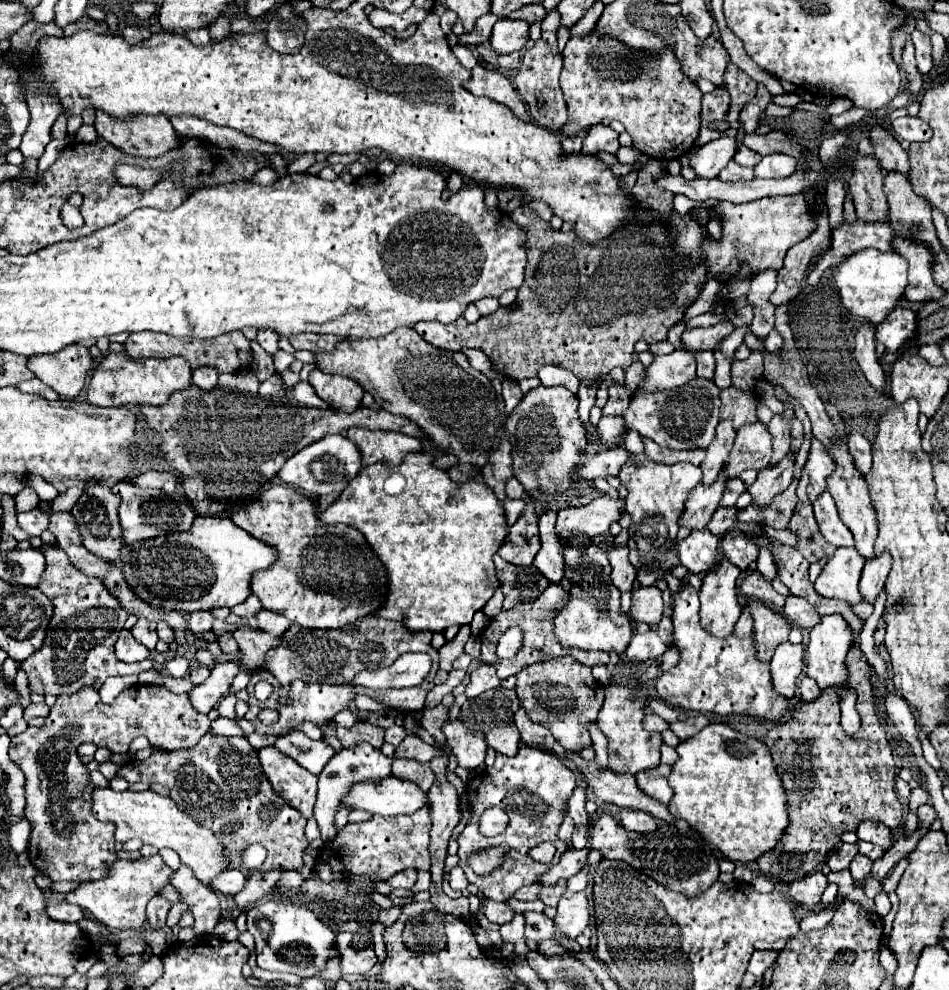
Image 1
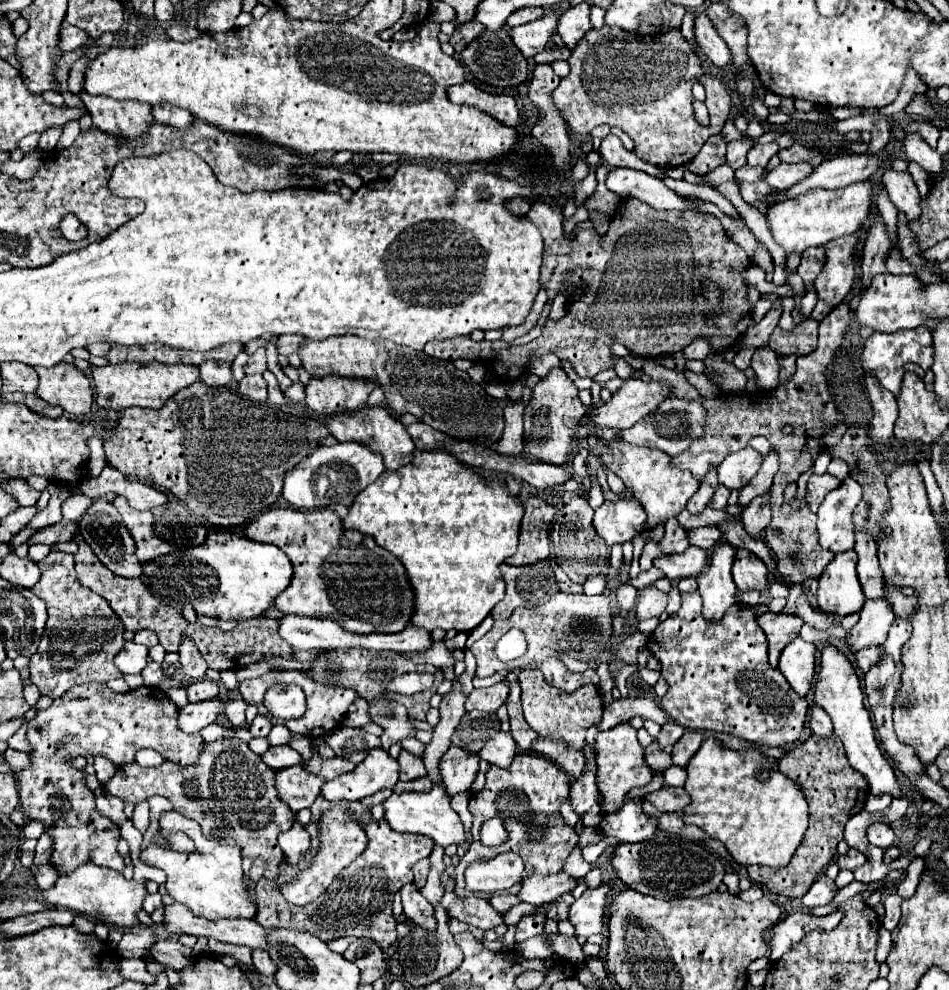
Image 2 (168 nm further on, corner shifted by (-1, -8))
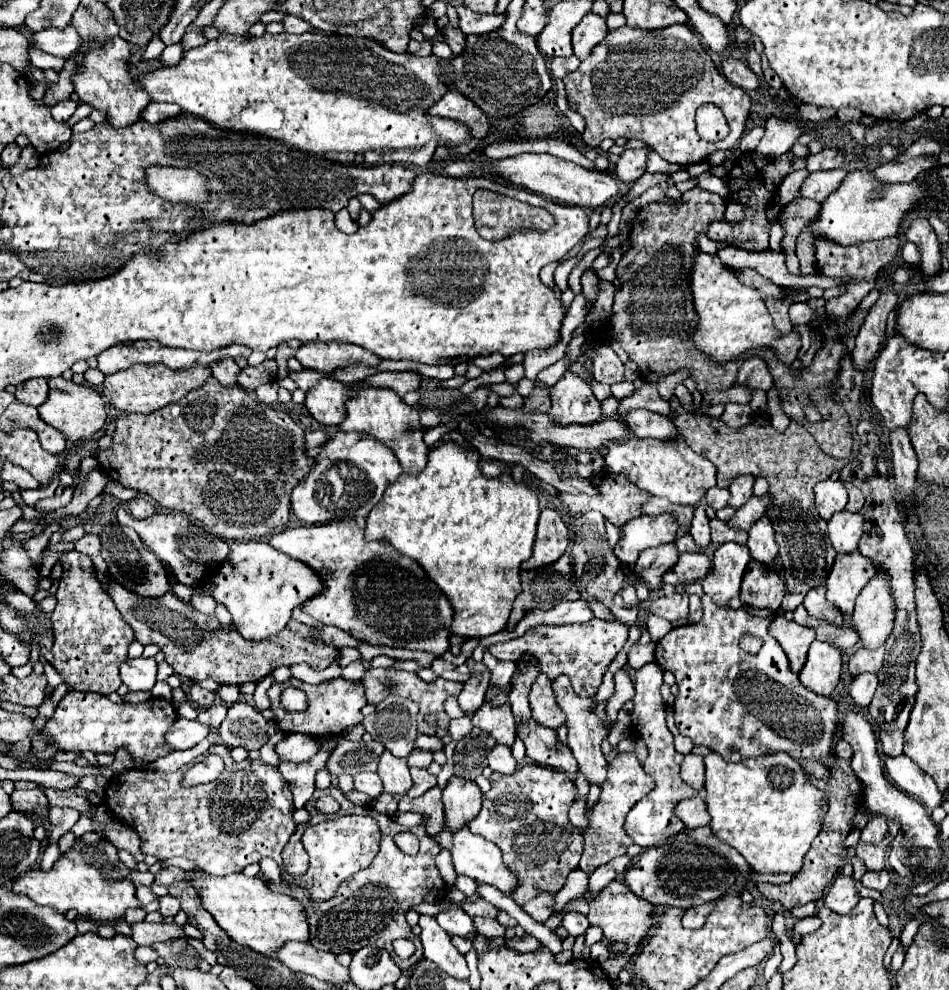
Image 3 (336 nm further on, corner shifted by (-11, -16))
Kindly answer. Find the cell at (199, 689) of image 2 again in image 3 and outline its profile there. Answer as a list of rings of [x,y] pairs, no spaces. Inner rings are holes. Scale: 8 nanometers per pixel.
[[[213,704],[213,706],[209,706],[209,708],[199,710],[197,720],[199,720],[201,724],[209,726],[211,732],[217,732],[217,728],[219,728],[219,724],[223,722],[225,714],[227,714],[227,706],[225,706],[225,704]]]

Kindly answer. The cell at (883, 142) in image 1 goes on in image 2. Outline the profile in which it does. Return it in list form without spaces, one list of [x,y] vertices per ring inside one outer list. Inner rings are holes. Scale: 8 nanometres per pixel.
[[[883,170],[883,186],[897,206],[897,210],[903,210],[907,214],[907,220],[915,220],[919,216],[919,192],[909,172],[897,172],[897,170]]]

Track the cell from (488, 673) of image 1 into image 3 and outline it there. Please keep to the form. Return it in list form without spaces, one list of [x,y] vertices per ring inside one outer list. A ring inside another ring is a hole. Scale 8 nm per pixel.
[[[485,702],[481,706],[481,710],[473,714],[471,720],[473,720],[473,726],[477,726],[479,730],[493,736],[497,744],[505,744],[509,748],[513,746],[513,742],[515,742],[515,720],[513,720],[513,712],[511,712],[509,704],[493,708]]]

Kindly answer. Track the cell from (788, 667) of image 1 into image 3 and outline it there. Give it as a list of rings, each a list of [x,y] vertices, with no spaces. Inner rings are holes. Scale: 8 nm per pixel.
[[[815,640],[809,648],[807,662],[799,674],[801,684],[815,694],[829,696],[839,684],[843,664],[843,650],[829,642]]]

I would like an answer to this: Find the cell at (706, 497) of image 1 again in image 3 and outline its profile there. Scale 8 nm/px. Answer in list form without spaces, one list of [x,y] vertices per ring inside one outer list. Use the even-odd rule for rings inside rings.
[[[661,544],[647,548],[633,566],[633,574],[649,588],[659,588],[663,574],[677,562],[679,552],[675,544]]]

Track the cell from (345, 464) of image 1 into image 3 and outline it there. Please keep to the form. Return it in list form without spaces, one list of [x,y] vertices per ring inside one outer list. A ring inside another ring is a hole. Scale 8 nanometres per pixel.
[[[337,428],[323,444],[307,478],[291,492],[291,510],[307,526],[343,520],[347,516],[367,516],[401,472],[399,460],[395,460],[395,454],[383,442],[363,432],[343,432]]]

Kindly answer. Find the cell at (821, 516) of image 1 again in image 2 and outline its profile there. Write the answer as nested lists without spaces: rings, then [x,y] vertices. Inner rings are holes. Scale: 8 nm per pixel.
[[[845,476],[839,488],[835,488],[825,496],[823,504],[817,510],[819,544],[825,550],[831,550],[837,554],[853,548],[855,528],[851,522],[851,514],[859,504],[861,494],[863,494],[861,486],[851,476]]]

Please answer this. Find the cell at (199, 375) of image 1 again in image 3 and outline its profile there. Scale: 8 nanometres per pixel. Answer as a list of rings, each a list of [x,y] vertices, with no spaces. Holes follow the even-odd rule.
[[[227,356],[227,360],[219,360],[219,364],[211,364],[211,370],[223,386],[235,386],[237,374],[241,372],[241,368],[231,360],[231,356]]]

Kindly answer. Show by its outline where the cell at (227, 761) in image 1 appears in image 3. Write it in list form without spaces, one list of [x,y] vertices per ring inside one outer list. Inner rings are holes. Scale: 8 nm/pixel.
[[[211,745],[208,751],[204,754],[216,754],[224,759],[225,770],[223,774],[215,780],[215,782],[209,782],[209,784],[201,784],[201,786],[193,786],[193,788],[185,788],[181,786],[181,782],[184,776],[184,769],[179,770],[179,772],[174,772],[172,774],[163,773],[163,772],[153,772],[149,770],[144,770],[142,768],[133,768],[127,770],[127,772],[121,772],[117,776],[113,776],[109,780],[109,786],[107,786],[107,792],[105,792],[105,802],[109,806],[109,810],[113,812],[113,816],[117,820],[121,820],[123,824],[131,826],[139,838],[141,838],[141,852],[143,854],[151,854],[159,860],[167,860],[167,858],[173,858],[173,856],[183,856],[183,858],[189,858],[193,860],[203,872],[211,874],[211,876],[227,876],[227,874],[233,874],[233,872],[241,872],[247,864],[253,864],[253,862],[259,862],[261,858],[265,856],[271,856],[273,860],[279,862],[279,866],[283,866],[281,862],[281,850],[285,848],[285,844],[289,842],[289,838],[293,836],[295,832],[295,822],[293,822],[293,804],[291,804],[291,790],[289,790],[289,784],[283,780],[283,776],[279,776],[279,770],[261,762],[261,760],[243,760],[243,762],[233,762],[231,757],[231,749],[227,748],[224,745]]]

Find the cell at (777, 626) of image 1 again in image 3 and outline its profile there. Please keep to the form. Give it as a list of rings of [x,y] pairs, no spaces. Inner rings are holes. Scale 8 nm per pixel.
[[[777,616],[769,626],[769,634],[785,650],[785,654],[791,662],[791,670],[799,672],[807,660],[807,650],[809,650],[811,642],[815,640],[815,630],[801,626],[793,620],[787,620],[785,616]]]

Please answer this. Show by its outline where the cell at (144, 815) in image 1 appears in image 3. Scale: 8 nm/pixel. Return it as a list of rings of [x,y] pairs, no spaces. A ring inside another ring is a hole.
[[[189,872],[193,878],[193,884],[199,888],[201,904],[205,910],[213,914],[217,924],[241,946],[247,946],[255,952],[259,952],[265,958],[277,960],[279,948],[289,942],[307,942],[309,940],[309,926],[305,908],[299,900],[273,892],[259,876],[245,876],[229,874],[229,876],[211,876],[205,872]]]

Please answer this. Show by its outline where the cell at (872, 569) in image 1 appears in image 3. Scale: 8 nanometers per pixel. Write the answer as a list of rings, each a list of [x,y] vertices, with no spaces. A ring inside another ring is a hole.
[[[883,646],[877,650],[867,650],[867,648],[859,648],[855,654],[849,656],[849,664],[847,670],[851,674],[851,678],[863,674],[863,672],[873,672],[877,674],[883,666]]]

